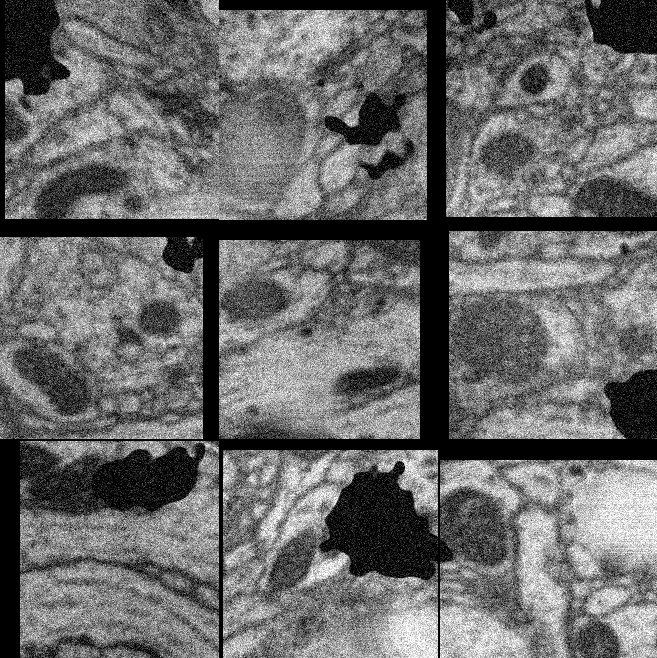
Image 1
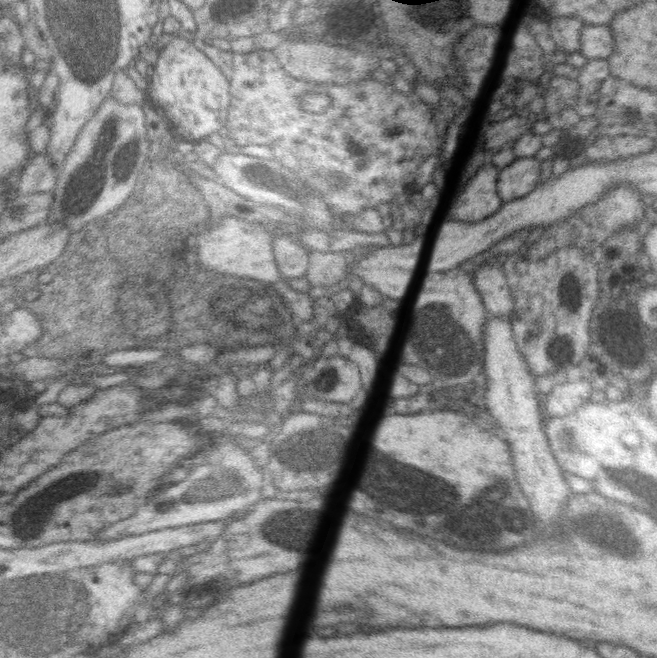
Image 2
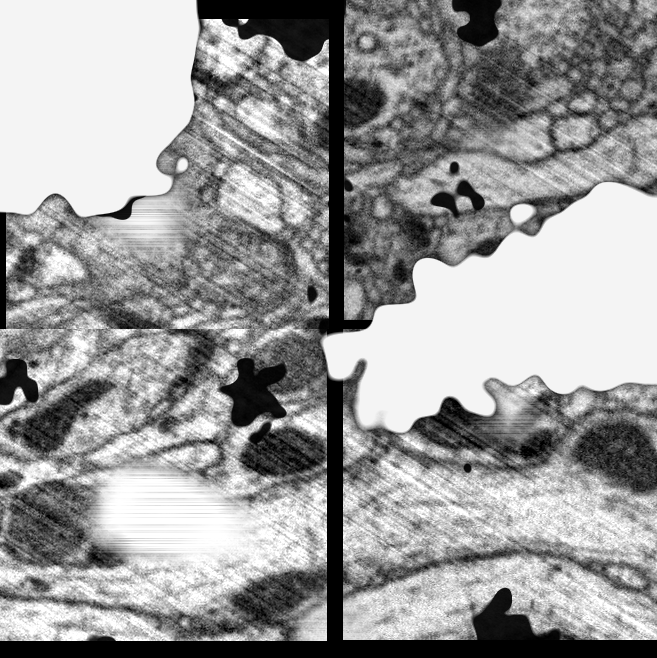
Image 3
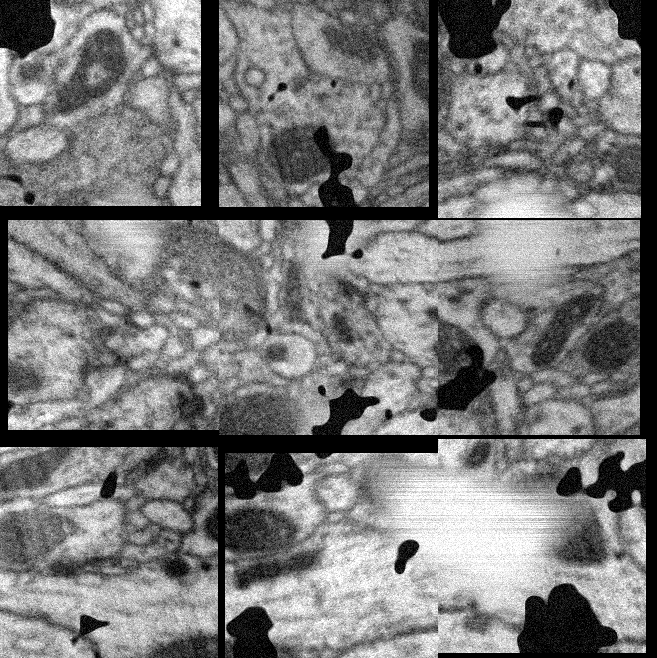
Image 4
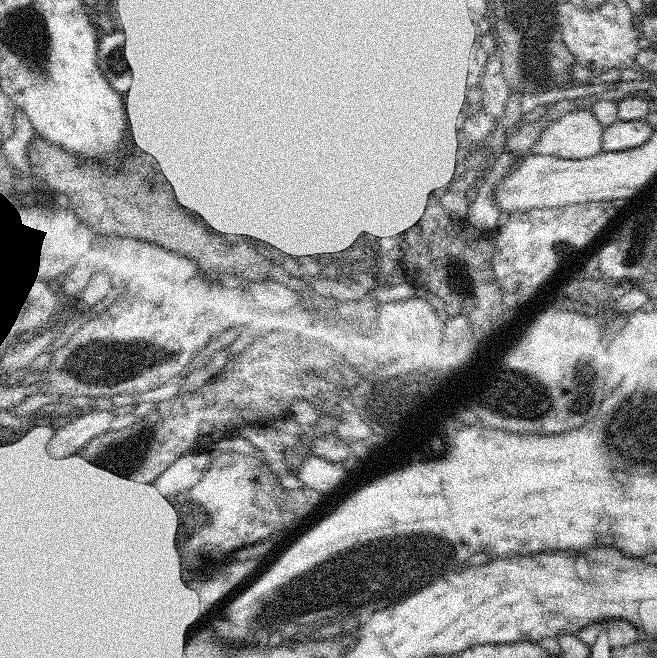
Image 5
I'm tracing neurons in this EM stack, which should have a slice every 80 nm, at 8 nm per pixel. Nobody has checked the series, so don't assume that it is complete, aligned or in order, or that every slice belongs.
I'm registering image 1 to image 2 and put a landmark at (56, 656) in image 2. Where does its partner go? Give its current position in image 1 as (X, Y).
(520, 377)

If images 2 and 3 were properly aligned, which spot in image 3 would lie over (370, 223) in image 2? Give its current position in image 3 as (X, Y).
(382, 142)

